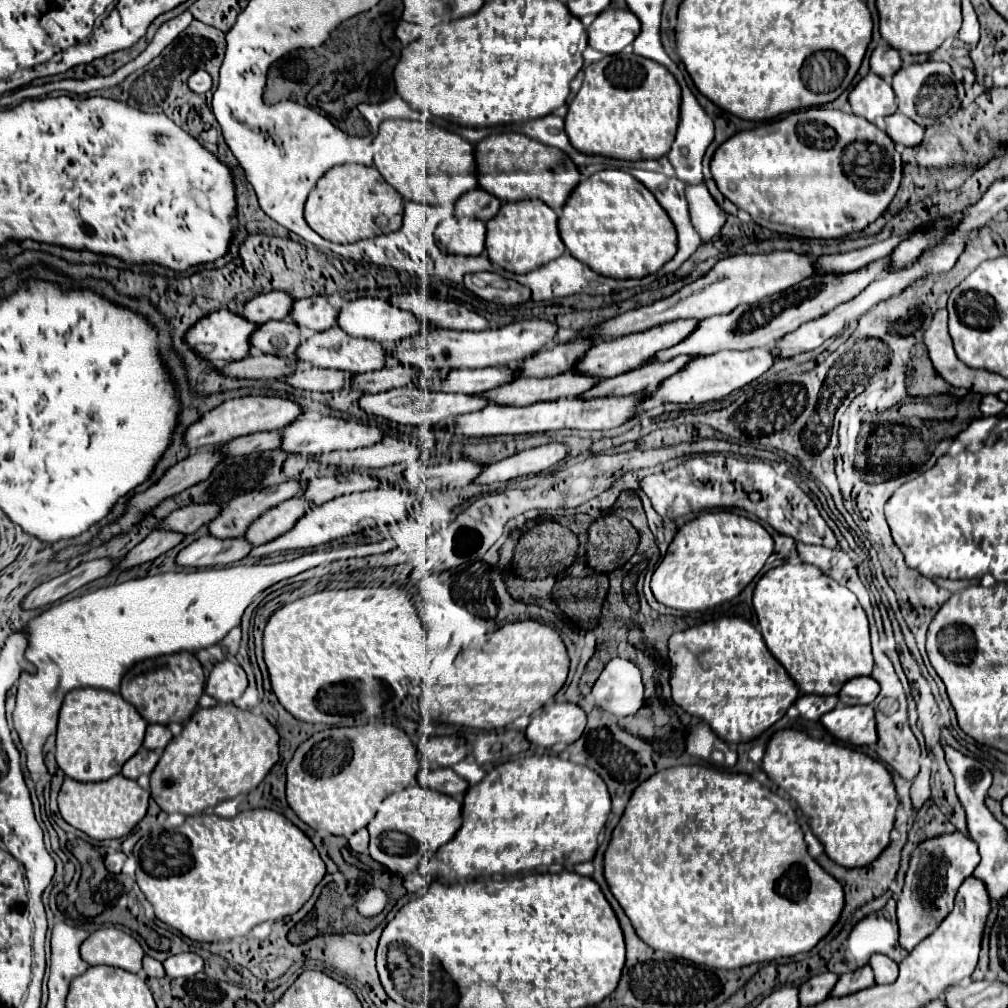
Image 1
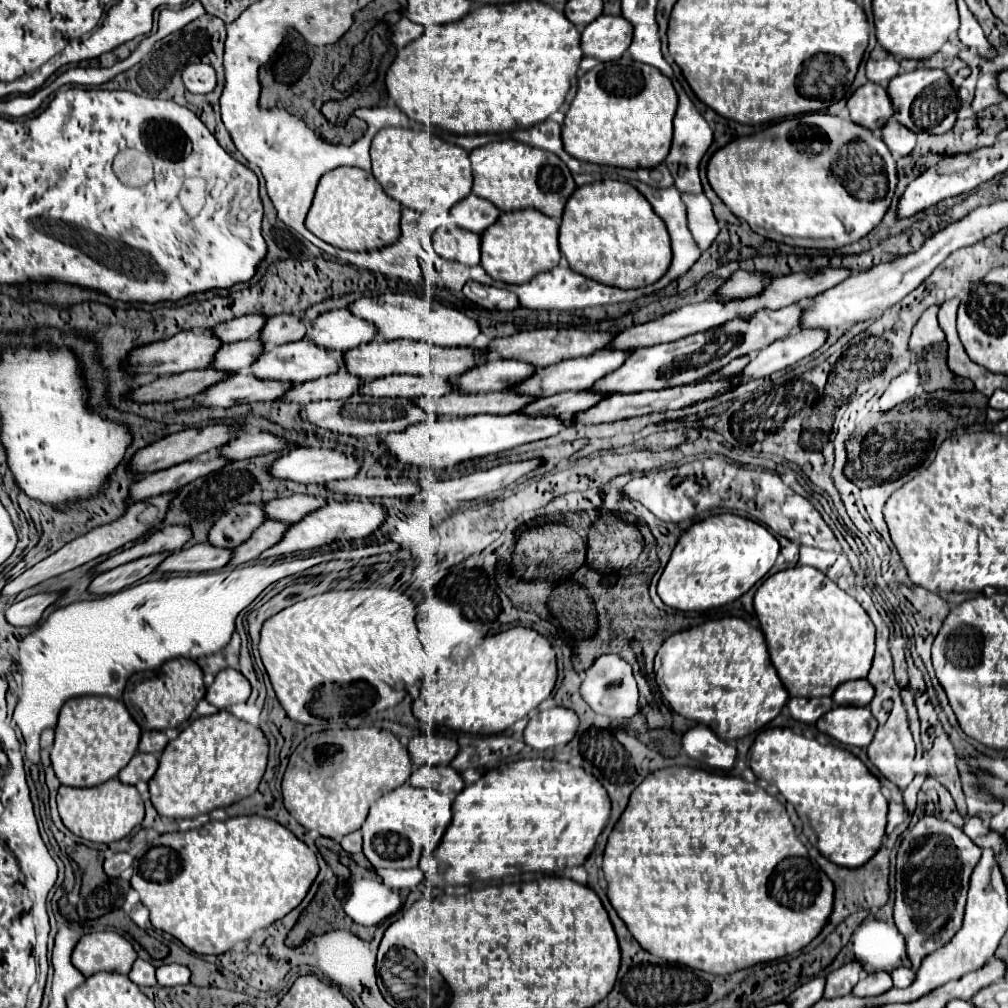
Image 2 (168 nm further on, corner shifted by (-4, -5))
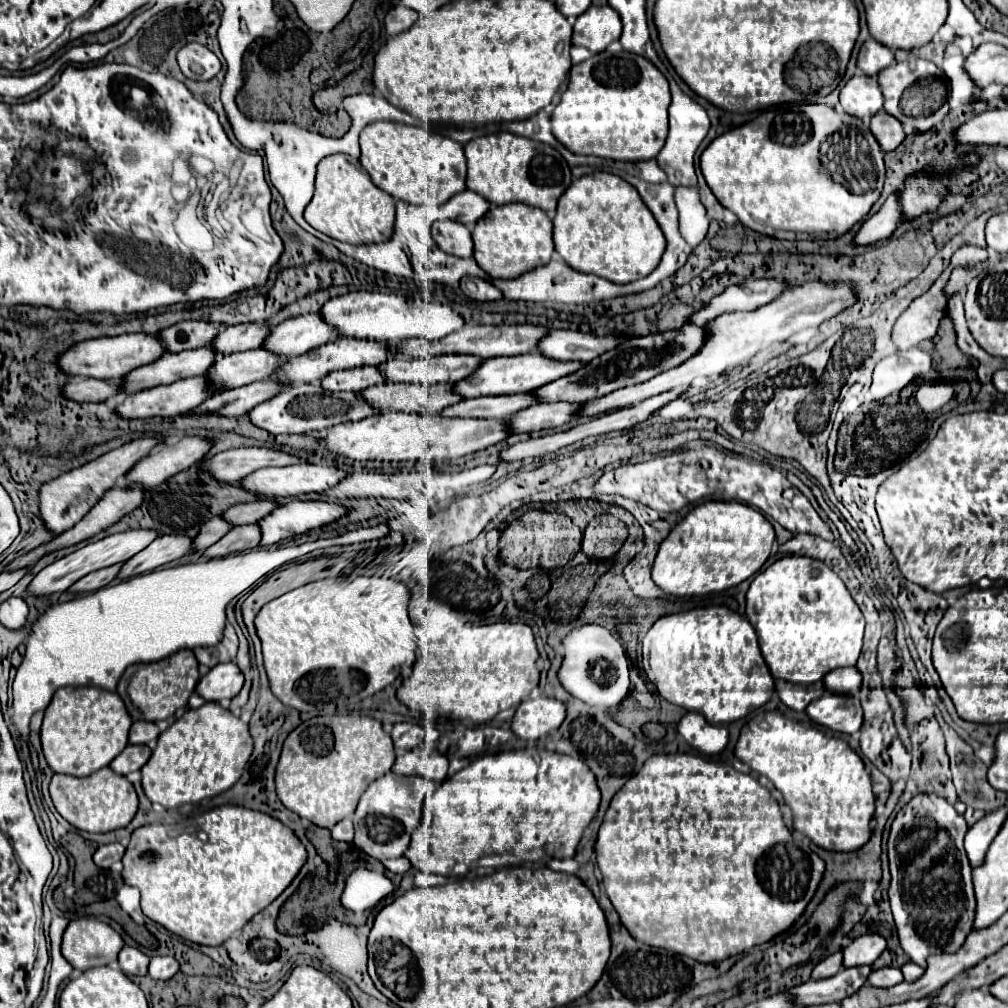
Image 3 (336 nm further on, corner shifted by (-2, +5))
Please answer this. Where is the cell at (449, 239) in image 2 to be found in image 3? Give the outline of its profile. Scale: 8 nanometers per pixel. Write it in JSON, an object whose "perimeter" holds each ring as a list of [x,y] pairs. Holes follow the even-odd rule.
{"perimeter":[[[435,221],[431,227],[435,243],[449,255],[455,257],[471,257],[473,255],[473,241],[471,233],[463,223],[451,221]]]}

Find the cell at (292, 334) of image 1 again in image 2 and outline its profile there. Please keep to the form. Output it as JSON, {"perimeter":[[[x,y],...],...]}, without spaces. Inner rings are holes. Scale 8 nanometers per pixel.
{"perimeter":[[[259,337],[235,341],[235,343],[223,345],[217,351],[217,357],[215,357],[211,367],[233,371],[233,373],[247,371],[257,361],[257,357],[261,357],[261,353],[265,353],[265,345]]]}

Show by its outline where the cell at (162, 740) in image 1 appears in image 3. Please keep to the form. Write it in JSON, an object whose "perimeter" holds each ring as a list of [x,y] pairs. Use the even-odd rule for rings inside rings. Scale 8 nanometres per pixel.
{"perimeter":[[[135,721],[129,731],[129,743],[141,743],[153,747],[159,737],[159,727],[151,721]]]}

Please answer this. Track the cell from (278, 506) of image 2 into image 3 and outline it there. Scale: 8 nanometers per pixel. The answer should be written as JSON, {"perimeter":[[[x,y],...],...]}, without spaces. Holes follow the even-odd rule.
{"perimeter":[[[257,499],[253,503],[241,503],[235,507],[229,507],[221,517],[231,523],[233,527],[237,525],[249,525],[249,523],[257,523],[263,515],[267,515],[269,511],[273,511],[277,505],[269,499]]]}

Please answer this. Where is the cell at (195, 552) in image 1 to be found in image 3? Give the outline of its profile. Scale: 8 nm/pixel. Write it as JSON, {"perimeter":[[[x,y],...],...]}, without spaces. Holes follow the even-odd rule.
{"perimeter":[[[163,535],[151,541],[143,551],[139,551],[139,555],[133,555],[131,561],[125,561],[117,579],[129,579],[153,571],[187,553],[191,553],[191,539],[183,535]]]}

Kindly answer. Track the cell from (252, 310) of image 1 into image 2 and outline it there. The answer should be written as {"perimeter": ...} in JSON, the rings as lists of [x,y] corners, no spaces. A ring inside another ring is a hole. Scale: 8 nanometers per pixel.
{"perimeter":[[[253,313],[253,315],[243,315],[231,321],[225,321],[221,325],[217,325],[213,329],[213,333],[217,337],[221,337],[221,343],[233,343],[233,341],[241,341],[241,339],[249,339],[249,337],[257,337],[257,333],[265,327],[267,317],[261,313]]]}

